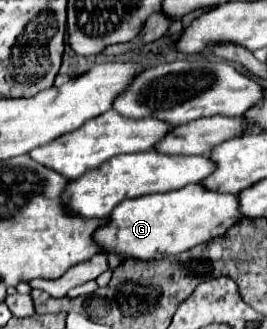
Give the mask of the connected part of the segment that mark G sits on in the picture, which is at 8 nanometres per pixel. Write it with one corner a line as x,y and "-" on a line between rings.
189,184
181,190
165,194
149,194
143,198
133,198
121,202
109,216
109,224
95,232
95,240
107,252
119,252
125,258
165,258
171,254
181,254
197,244
209,242
223,236
233,224
241,222
237,194
221,194
207,190
201,184

